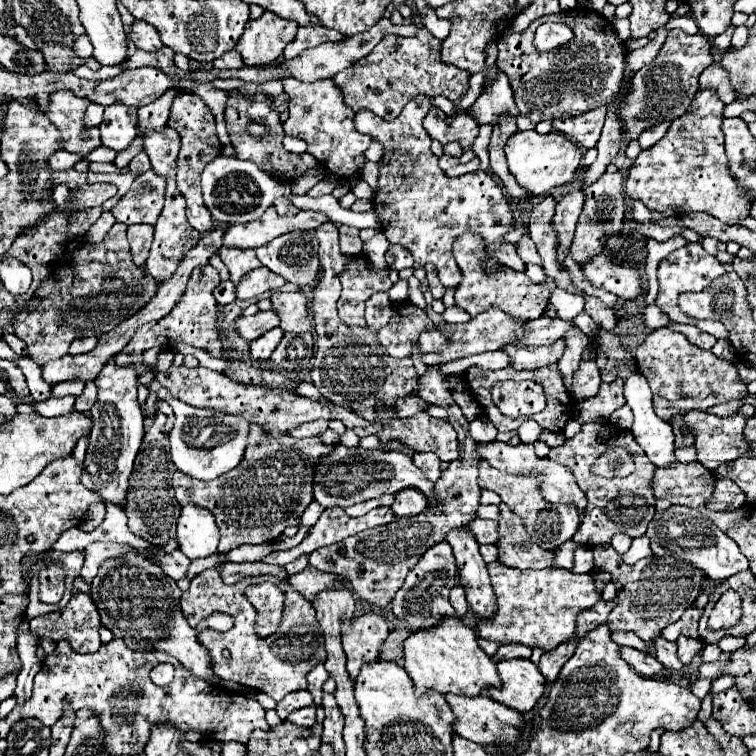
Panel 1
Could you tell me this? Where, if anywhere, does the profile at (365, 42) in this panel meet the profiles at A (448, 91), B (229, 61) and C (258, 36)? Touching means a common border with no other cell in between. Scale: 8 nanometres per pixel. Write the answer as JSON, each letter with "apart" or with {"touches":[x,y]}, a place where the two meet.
{"A":{"touches":[375,46]},"B":{"touches":[227,69]},"C":{"touches":[263,66]}}

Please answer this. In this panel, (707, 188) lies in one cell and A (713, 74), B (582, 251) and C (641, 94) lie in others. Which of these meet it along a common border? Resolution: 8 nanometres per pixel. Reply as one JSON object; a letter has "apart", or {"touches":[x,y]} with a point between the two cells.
{"A":{"touches":[716,92]},"B":{"touches":[624,191]},"C":{"touches":[687,108]}}

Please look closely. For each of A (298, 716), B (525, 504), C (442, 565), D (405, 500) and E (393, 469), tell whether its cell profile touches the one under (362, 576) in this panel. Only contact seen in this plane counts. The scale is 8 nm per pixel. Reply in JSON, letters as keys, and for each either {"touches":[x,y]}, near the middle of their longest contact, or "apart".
{"A":"apart","B":{"touches":[477,475]},"C":{"touches":[410,569]},"D":{"touches":[414,515]},"E":{"touches":[435,497]}}

